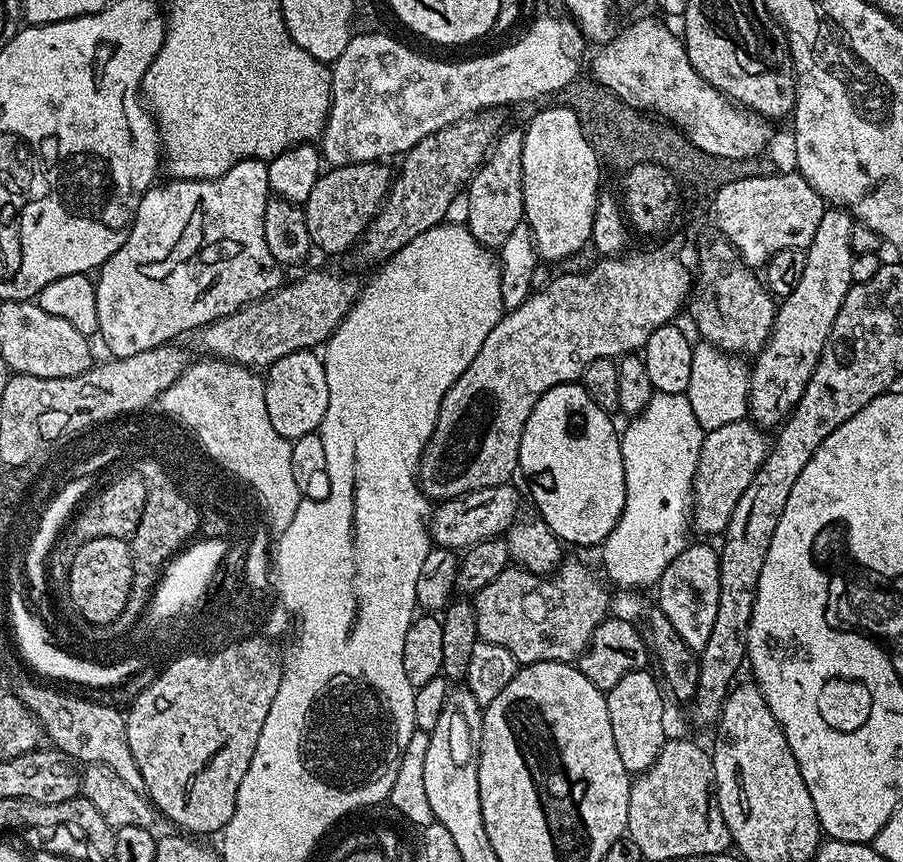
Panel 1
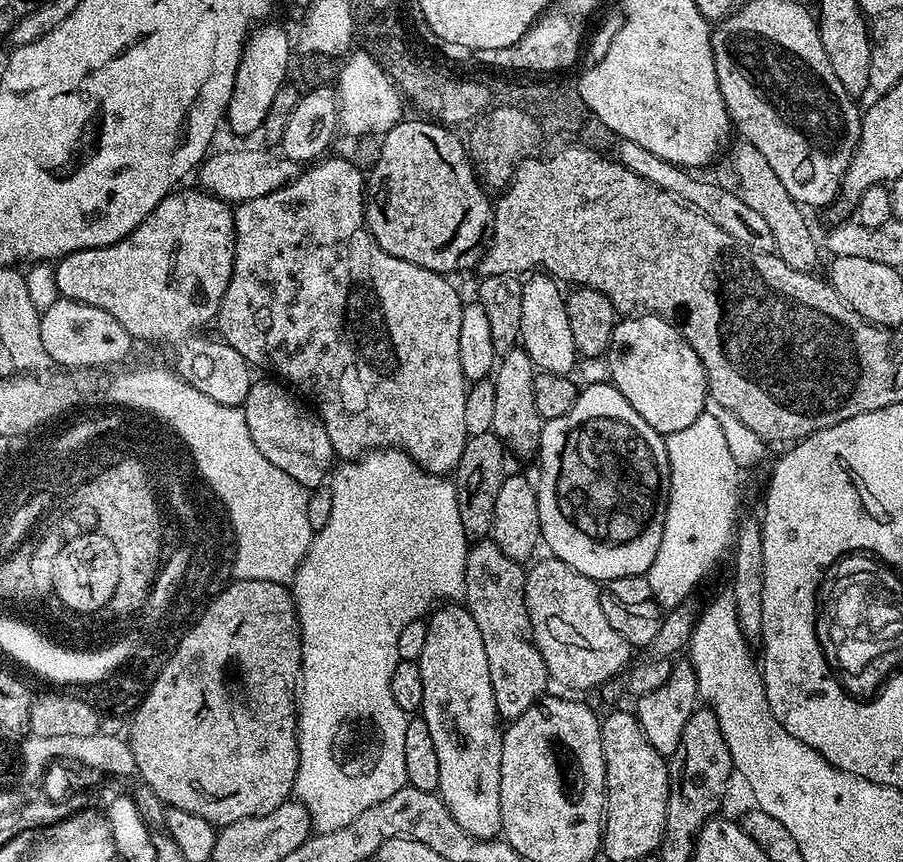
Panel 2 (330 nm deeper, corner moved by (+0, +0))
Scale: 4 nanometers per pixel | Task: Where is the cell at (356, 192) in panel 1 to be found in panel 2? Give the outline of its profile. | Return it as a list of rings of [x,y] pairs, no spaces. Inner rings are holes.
[[[405,118],[383,133],[380,153],[372,164],[372,173],[369,171],[366,176],[364,222],[374,242],[378,242],[386,254],[431,272],[452,274],[467,252],[481,247],[490,228],[490,200],[488,204],[484,197],[485,189],[472,166],[468,149],[452,133],[455,131],[443,123],[422,119]]]

